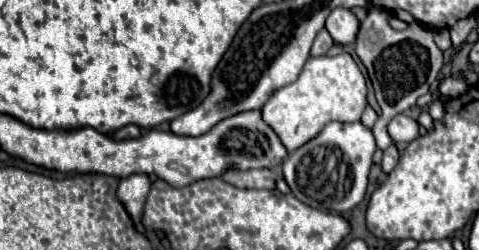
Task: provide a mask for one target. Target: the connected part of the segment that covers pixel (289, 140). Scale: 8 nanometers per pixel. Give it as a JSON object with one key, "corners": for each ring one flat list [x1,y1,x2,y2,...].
{"corners":[[342,52,338,56,308,58,302,74,292,84,276,90,262,108,262,118,280,136,288,152,304,146,320,134,328,122,358,122,368,106,366,78,356,60]]}

